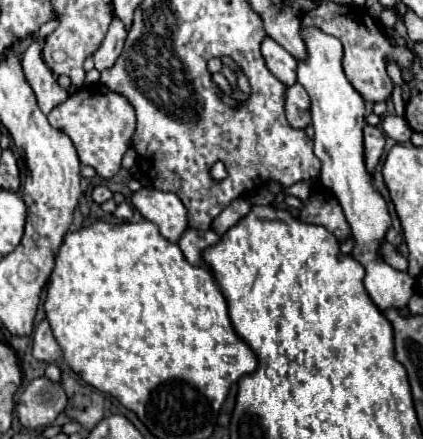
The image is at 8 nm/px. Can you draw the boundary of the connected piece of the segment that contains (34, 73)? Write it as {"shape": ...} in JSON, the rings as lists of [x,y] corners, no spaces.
{"shape":[[[56,19],[44,23],[36,31],[36,37],[32,39],[32,43],[26,49],[24,59],[22,59],[24,77],[26,77],[28,85],[32,87],[34,95],[38,99],[38,107],[42,109],[44,115],[48,115],[56,105],[60,105],[62,101],[66,101],[68,95],[72,95],[76,91],[76,87],[62,89],[58,85],[54,73],[42,61],[42,41],[44,41],[44,35],[50,35],[54,29],[56,29]]]}

